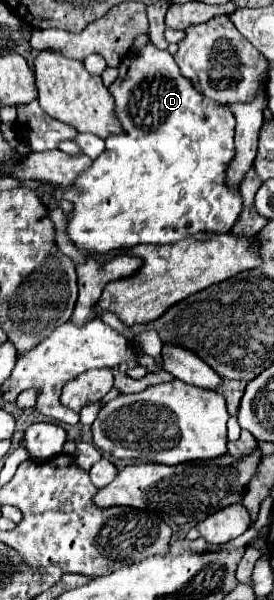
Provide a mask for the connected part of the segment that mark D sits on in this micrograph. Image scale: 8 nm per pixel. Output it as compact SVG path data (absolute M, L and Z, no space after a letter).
M142 33L142 37L134 39L134 45L130 47L130 53L122 59L122 65L118 67L118 79L108 87L112 97L114 97L114 113L122 125L122 133L108 137L106 139L106 149L102 155L98 155L92 165L74 181L72 189L64 193L66 201L74 203L72 213L68 215L68 235L70 241L74 241L78 245L78 249L82 251L90 251L90 253L108 253L120 247L134 247L140 243L176 243L178 239L184 239L188 235L196 235L198 239L202 237L204 231L208 233L226 233L232 229L234 221L238 219L240 211L242 211L242 197L238 193L238 189L228 189L224 183L224 175L226 175L226 167L230 163L230 159L234 157L234 115L230 113L230 105L222 105L216 101L210 101L208 97L202 97L202 93L198 93L194 89L194 85L190 85L190 81L186 81L186 77L182 77L174 57L168 51L160 51L152 45L152 41L148 39L148 33Z

